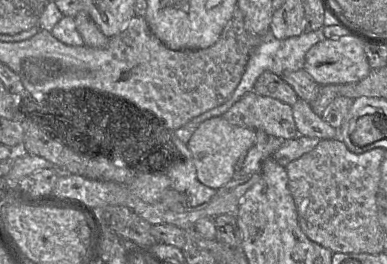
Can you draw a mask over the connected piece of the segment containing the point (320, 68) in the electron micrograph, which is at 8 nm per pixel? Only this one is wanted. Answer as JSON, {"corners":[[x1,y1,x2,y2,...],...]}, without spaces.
{"corners":[[350,34,325,39,311,47,304,70,319,86,356,83,371,72,365,43]]}

